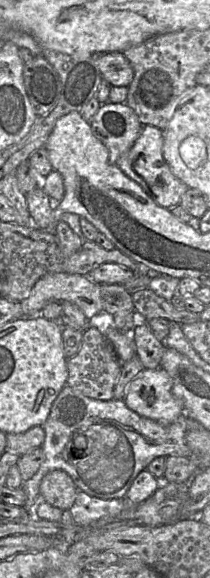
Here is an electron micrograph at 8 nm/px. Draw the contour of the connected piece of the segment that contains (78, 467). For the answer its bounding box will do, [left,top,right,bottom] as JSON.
[22,384,190,514]

